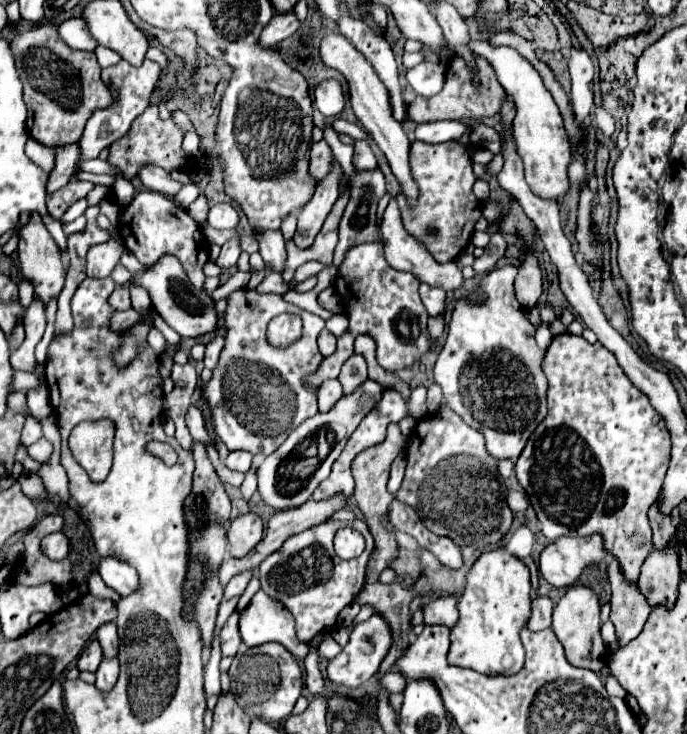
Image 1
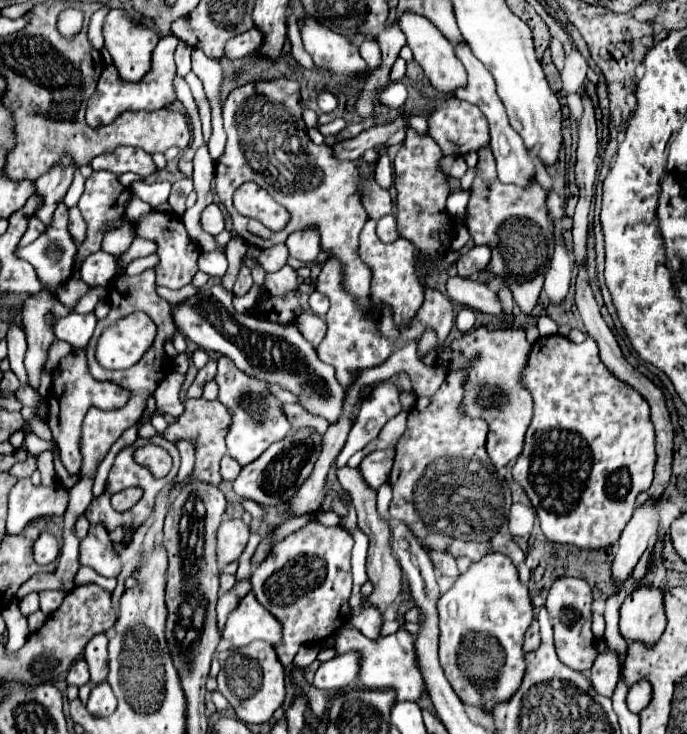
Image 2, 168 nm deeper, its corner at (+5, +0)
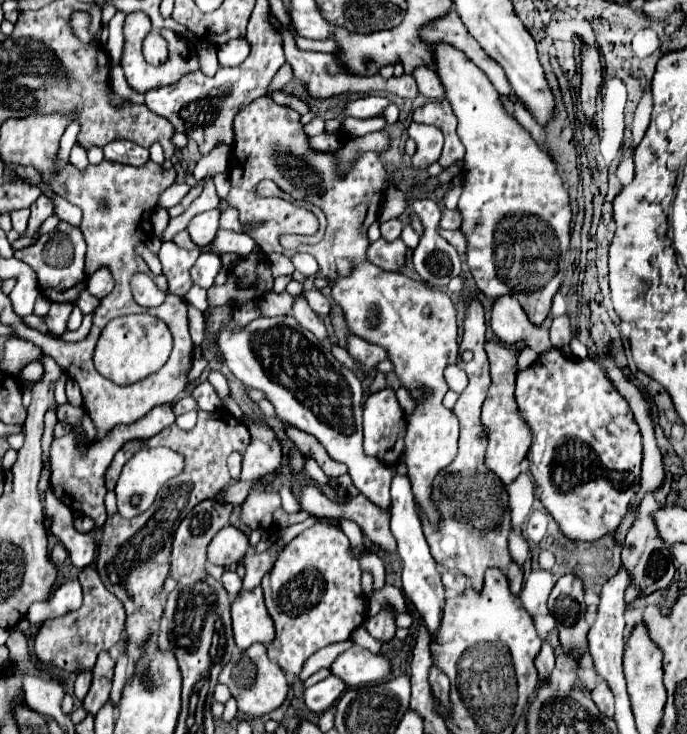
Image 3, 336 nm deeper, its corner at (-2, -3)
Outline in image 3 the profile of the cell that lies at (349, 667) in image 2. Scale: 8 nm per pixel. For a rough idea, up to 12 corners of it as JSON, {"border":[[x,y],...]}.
{"border":[[341,677],[305,689],[305,705],[323,713],[345,691]]}

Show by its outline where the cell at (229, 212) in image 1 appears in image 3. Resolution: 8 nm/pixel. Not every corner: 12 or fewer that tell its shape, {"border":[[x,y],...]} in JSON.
{"border":[[219,209],[199,213],[187,231],[199,247],[215,239]]}

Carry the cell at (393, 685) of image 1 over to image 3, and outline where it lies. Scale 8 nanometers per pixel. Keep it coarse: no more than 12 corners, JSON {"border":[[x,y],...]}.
{"border":[[261,587],[235,597],[233,635],[239,649],[273,641],[273,619]]}

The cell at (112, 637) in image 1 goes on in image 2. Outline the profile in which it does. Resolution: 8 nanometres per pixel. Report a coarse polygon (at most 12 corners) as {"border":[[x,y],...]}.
{"border":[[94,636],[84,660],[90,684],[96,686],[108,674],[108,638]]}

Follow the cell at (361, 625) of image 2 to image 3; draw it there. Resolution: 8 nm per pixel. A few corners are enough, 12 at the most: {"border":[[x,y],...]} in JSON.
{"border":[[349,637],[337,645],[319,649],[299,675],[305,681],[321,667],[331,667],[339,653],[351,649],[355,641]]}

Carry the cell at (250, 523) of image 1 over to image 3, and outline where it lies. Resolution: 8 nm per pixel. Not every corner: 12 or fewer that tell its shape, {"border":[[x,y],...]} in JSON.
{"border":[[229,525],[213,537],[213,565],[239,563],[249,549],[247,535]]}

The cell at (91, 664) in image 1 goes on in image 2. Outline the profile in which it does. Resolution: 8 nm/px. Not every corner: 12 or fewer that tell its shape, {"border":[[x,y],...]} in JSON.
{"border":[[76,660],[70,668],[66,682],[78,686],[88,682],[86,662]]}

